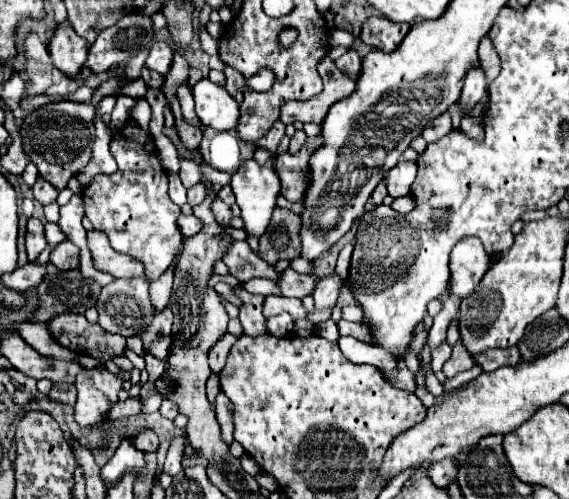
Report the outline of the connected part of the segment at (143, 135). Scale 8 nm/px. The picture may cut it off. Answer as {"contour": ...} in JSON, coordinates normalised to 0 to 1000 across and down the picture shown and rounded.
{"contour":[[[225,244],[214,261],[200,265],[193,305],[207,325],[207,341],[200,349],[165,353],[148,377],[151,437],[169,461],[190,473],[204,505],[246,521],[257,553],[278,561],[306,525],[320,489],[320,469],[309,453],[316,417],[295,397],[295,349],[285,341],[267,269],[239,244]]]}

